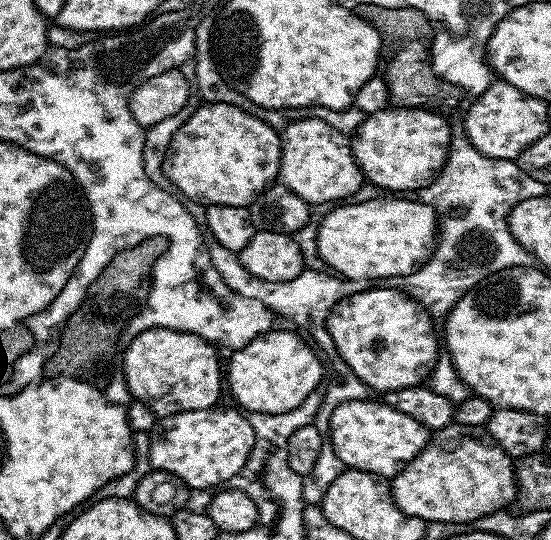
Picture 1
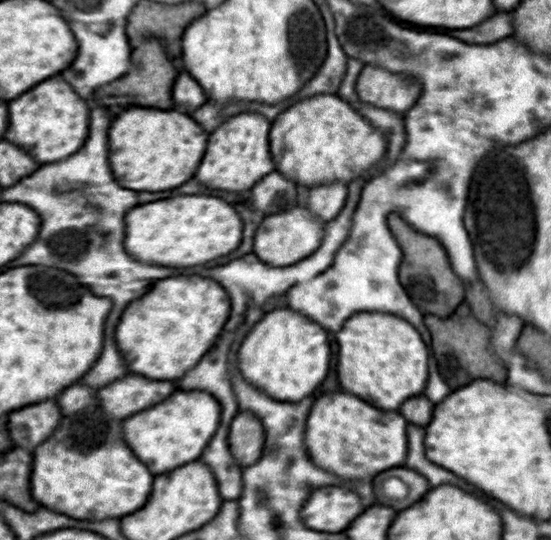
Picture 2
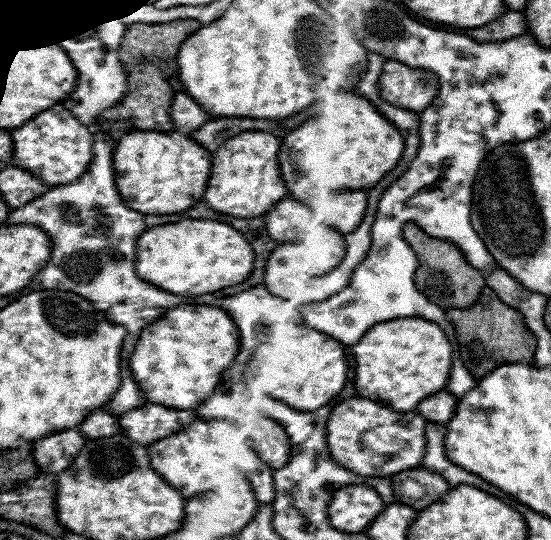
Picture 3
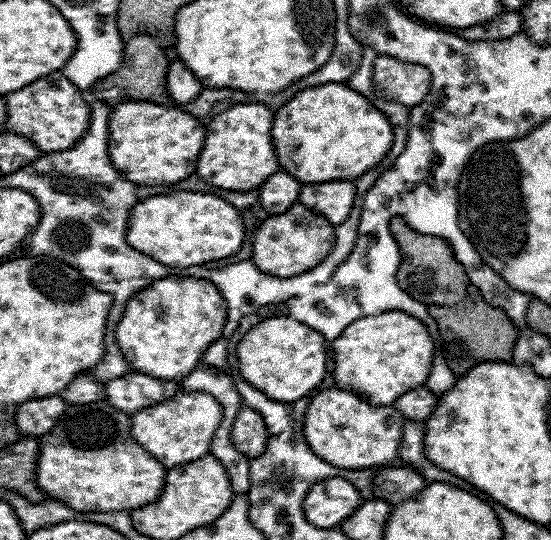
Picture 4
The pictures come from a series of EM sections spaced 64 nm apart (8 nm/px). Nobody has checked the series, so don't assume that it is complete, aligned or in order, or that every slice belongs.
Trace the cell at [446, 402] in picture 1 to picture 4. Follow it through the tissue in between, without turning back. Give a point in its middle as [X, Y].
[136, 391]

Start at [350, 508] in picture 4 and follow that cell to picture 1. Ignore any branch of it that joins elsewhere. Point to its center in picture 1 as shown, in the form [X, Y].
[231, 510]

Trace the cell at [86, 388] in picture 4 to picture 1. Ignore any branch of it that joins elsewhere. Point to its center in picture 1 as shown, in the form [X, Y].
[473, 412]

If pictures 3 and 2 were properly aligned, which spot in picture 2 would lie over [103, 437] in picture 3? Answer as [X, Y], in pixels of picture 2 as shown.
[81, 408]

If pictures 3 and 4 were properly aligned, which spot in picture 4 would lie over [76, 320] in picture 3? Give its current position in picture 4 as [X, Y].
[63, 289]

